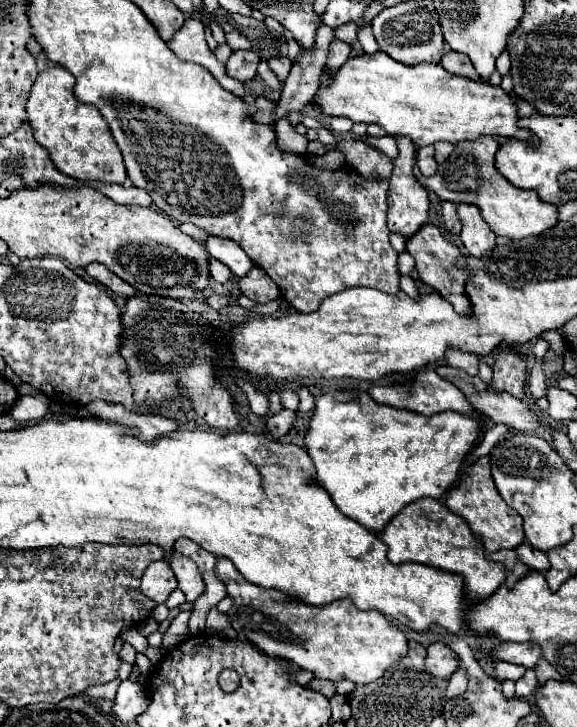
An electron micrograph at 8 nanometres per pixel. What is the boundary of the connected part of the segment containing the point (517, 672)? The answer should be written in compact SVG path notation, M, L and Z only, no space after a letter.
M502 661L496 662L495 675L500 681L507 679L517 681L517 679L523 677L523 673L525 673L523 667L515 667L515 665L511 665L511 663Z

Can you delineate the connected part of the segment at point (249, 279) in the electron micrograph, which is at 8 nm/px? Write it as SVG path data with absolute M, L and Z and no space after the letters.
M253 267L245 277L239 279L239 291L255 303L269 303L281 295L277 283L261 269Z

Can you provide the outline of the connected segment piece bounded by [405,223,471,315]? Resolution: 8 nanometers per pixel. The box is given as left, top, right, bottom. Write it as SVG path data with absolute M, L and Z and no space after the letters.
M429 223L423 225L411 239L407 239L405 247L407 247L407 251L413 255L413 259L415 259L415 269L417 269L417 273L419 273L419 279L421 279L425 285L433 287L439 295L443 295L443 297L455 307L455 311L457 311L459 315L469 315L471 303L469 303L465 291L463 291L463 283L465 283L465 279L467 279L467 271L455 267L455 263L457 263L459 259L463 259L465 255L463 255L453 243L449 243L437 227L429 225Z

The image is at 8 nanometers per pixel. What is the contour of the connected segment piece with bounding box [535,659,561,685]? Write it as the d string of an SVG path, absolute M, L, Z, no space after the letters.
M539 659L535 665L535 673L537 673L537 681L539 685L543 685L547 679L561 679L561 675L555 671L555 667L551 667L545 659Z

